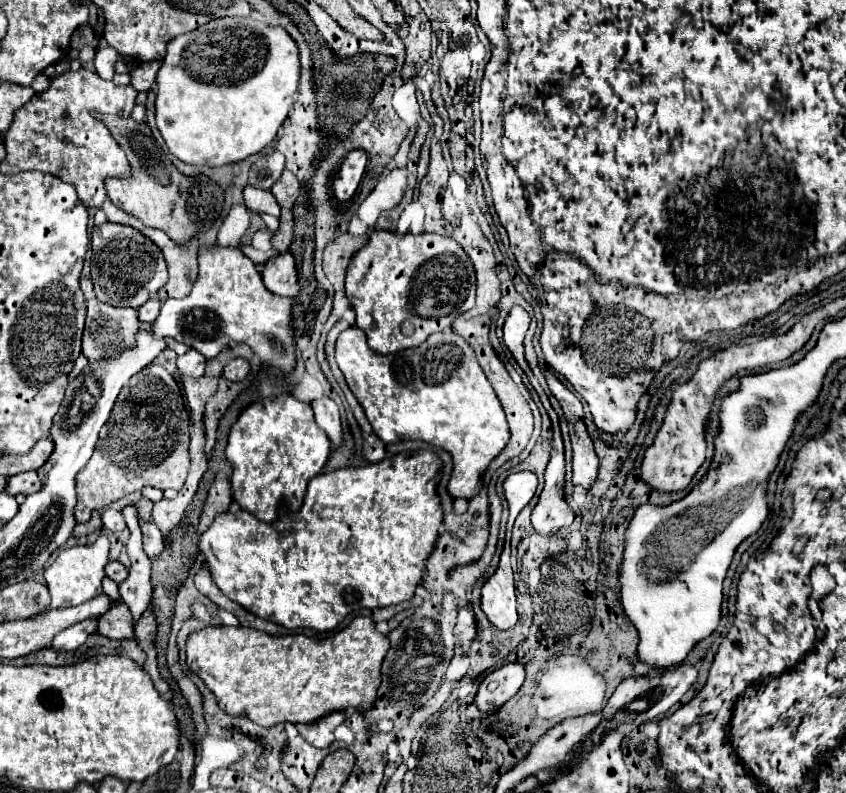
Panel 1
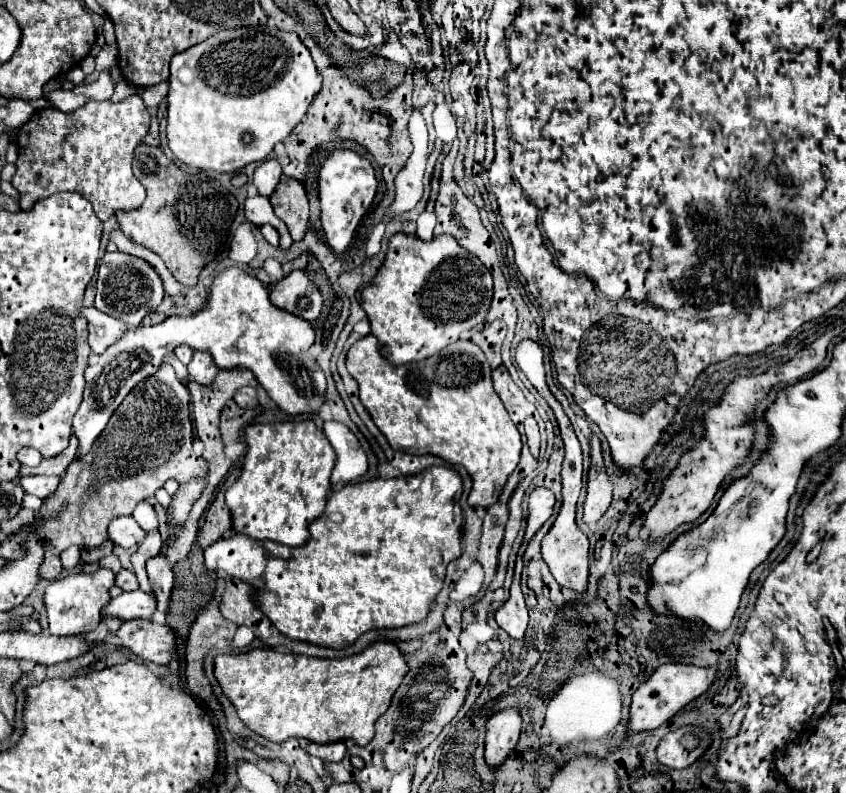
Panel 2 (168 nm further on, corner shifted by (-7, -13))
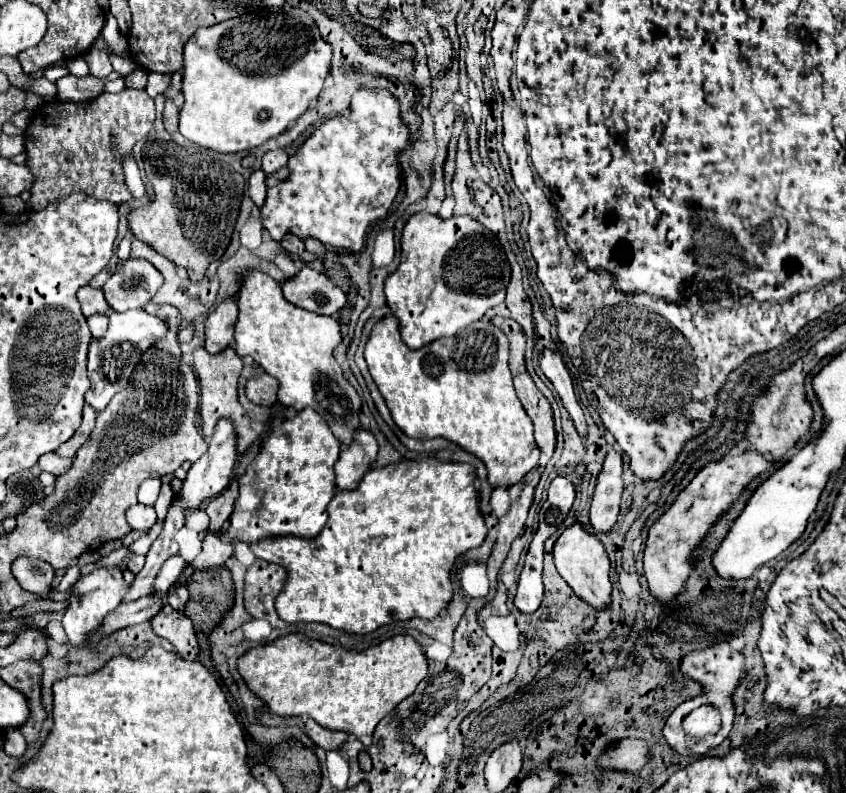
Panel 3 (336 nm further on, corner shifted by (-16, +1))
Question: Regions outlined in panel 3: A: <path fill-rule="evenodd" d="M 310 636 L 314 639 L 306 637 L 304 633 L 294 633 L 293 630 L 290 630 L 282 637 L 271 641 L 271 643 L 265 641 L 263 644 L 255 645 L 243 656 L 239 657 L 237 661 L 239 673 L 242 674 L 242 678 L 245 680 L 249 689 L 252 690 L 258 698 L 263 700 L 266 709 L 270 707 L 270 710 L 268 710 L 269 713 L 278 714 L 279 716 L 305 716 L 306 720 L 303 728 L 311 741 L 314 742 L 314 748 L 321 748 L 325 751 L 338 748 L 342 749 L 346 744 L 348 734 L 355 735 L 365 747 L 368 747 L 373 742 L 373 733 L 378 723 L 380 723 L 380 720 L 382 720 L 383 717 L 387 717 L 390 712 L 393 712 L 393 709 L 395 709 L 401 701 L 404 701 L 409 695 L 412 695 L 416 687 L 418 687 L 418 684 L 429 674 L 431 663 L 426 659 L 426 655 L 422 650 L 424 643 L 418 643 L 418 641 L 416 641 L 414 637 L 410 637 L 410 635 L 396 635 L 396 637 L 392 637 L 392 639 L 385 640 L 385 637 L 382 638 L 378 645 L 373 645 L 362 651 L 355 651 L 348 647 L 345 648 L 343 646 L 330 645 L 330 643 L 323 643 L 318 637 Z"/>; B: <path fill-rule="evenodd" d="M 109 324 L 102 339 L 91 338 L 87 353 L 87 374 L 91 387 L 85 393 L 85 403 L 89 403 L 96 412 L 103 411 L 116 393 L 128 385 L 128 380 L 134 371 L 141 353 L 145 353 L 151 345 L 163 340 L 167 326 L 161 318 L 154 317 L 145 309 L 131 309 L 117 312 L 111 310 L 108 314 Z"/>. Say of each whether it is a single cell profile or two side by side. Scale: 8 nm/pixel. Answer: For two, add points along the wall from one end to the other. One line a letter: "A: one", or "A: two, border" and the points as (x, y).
A: two, border (306, 718), (313, 718), (327, 728), (341, 730), (347, 734)
B: one

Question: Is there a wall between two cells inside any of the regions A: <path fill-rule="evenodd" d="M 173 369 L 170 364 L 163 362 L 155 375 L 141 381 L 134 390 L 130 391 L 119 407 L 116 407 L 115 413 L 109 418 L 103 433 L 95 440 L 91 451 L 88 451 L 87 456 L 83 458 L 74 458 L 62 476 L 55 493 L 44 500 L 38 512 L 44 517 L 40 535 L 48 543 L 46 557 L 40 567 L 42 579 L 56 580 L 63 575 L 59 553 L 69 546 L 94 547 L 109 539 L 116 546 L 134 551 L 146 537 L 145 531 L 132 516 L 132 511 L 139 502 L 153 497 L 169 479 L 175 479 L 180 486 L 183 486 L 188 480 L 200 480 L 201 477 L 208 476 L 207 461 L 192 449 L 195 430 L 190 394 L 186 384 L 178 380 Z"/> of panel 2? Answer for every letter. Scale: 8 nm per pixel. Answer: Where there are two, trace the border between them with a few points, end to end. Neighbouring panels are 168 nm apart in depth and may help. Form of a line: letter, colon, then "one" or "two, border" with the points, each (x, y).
A: two, border (131, 515), (116, 516), (107, 526), (108, 538)

